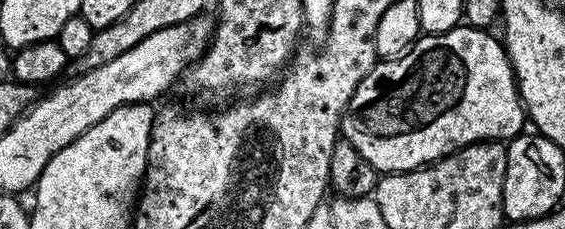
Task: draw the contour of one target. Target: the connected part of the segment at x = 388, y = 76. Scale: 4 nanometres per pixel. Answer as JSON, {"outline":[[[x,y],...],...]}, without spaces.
{"outline":[[[457,26],[449,30],[449,32],[438,32],[435,34],[424,34],[421,35],[420,39],[415,40],[412,43],[411,48],[404,52],[401,56],[394,56],[391,58],[381,59],[374,67],[368,71],[366,78],[362,78],[362,82],[358,82],[358,86],[354,90],[354,94],[350,98],[350,102],[346,107],[344,107],[344,114],[340,117],[340,130],[343,139],[350,142],[350,146],[354,146],[354,150],[358,150],[358,154],[362,154],[362,158],[366,158],[366,162],[370,162],[370,166],[374,166],[377,173],[380,174],[391,174],[393,172],[412,172],[416,168],[422,168],[425,164],[432,164],[436,160],[441,160],[444,156],[449,156],[451,152],[457,151],[466,147],[468,144],[475,144],[477,142],[507,142],[514,136],[521,135],[525,131],[524,124],[526,125],[526,113],[524,111],[524,103],[520,100],[520,92],[516,88],[516,76],[512,73],[512,63],[508,61],[508,53],[504,50],[504,45],[499,39],[496,40],[492,37],[493,33],[491,31],[474,28],[471,26]]]}

